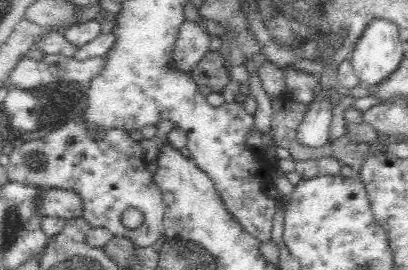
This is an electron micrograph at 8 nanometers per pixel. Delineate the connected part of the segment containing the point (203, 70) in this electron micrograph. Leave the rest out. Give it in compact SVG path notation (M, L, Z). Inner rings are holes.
M209 51L191 70L190 75L197 85L210 86L212 91L221 92L230 79L225 63L219 52Z

